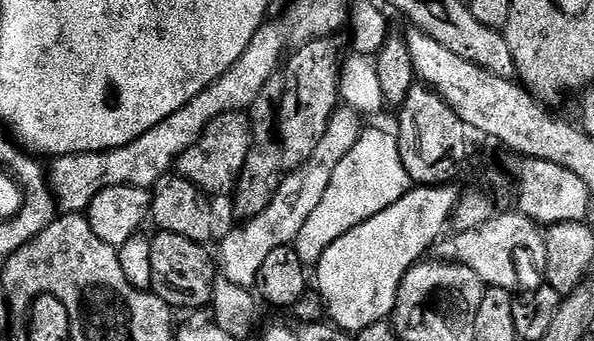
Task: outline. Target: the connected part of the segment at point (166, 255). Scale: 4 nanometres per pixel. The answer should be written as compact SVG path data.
M159 231L156 234L152 236L150 245L153 272L152 292L177 311L195 309L205 304L208 306L214 298L217 278L217 265L212 254L210 257L200 242L185 239L184 236L165 231Z

